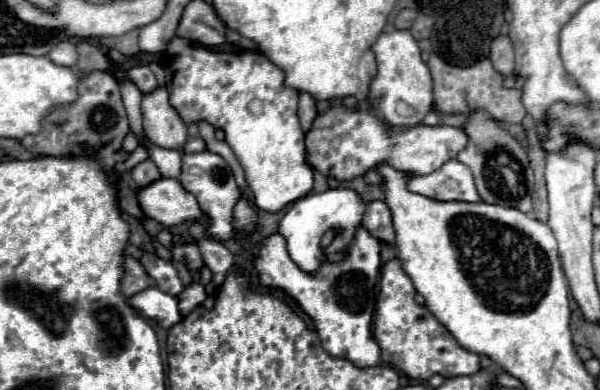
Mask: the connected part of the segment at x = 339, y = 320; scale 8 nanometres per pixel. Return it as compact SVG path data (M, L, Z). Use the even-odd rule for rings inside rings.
M364 227L356 231L354 241L348 247L348 255L338 263L324 265L316 275L308 275L298 269L298 265L290 259L286 241L280 233L264 239L258 251L256 269L262 285L284 289L312 317L326 353L348 359L356 367L374 367L382 363L380 347L372 337L376 283L380 273L380 243Z

